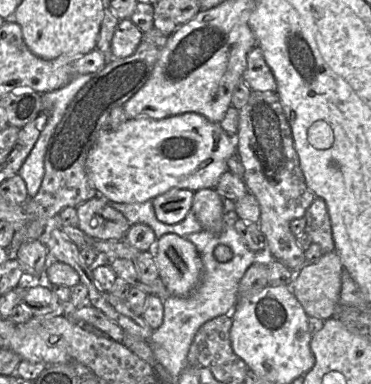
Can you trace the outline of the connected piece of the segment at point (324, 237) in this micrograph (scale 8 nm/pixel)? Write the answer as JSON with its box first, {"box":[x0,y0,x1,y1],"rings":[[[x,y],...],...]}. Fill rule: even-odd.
{"box":[304,197,335,254],"rings":[[[315,197],[304,218],[306,220],[304,231],[311,236],[313,243],[322,248],[323,254],[335,251],[330,217],[325,201]]]}

